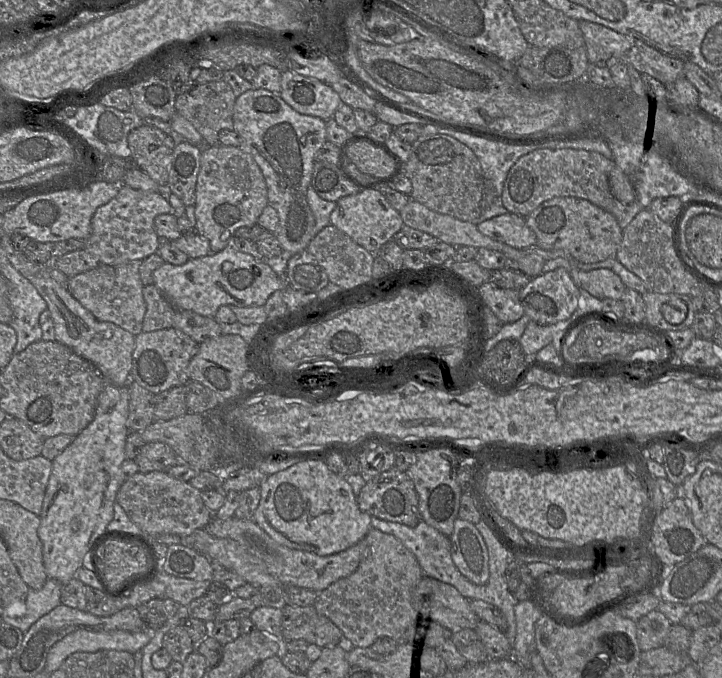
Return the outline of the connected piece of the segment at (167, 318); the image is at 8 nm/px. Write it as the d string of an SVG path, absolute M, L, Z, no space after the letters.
M154 284L144 286L143 297L146 303L142 323L144 333L172 328L177 311L185 311L175 309Z

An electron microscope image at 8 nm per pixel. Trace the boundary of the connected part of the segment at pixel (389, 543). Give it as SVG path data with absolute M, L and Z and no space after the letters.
M371 528L364 540L365 549L356 571L318 593L314 608L341 630L348 647L367 648L382 637L390 637L397 642L404 642L407 638L407 629L417 621L413 608L413 592L424 577L424 573L415 555L395 536Z

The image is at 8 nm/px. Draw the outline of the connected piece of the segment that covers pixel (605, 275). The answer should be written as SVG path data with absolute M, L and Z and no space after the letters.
M573 262L569 271L575 285L592 296L605 299L621 300L627 288L620 277L608 268L583 271Z

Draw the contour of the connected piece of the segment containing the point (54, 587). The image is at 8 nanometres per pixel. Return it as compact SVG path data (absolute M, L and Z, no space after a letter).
M48 579L40 590L29 588L25 600L15 600L2 614L2 619L26 633L41 617L61 604L63 584Z

